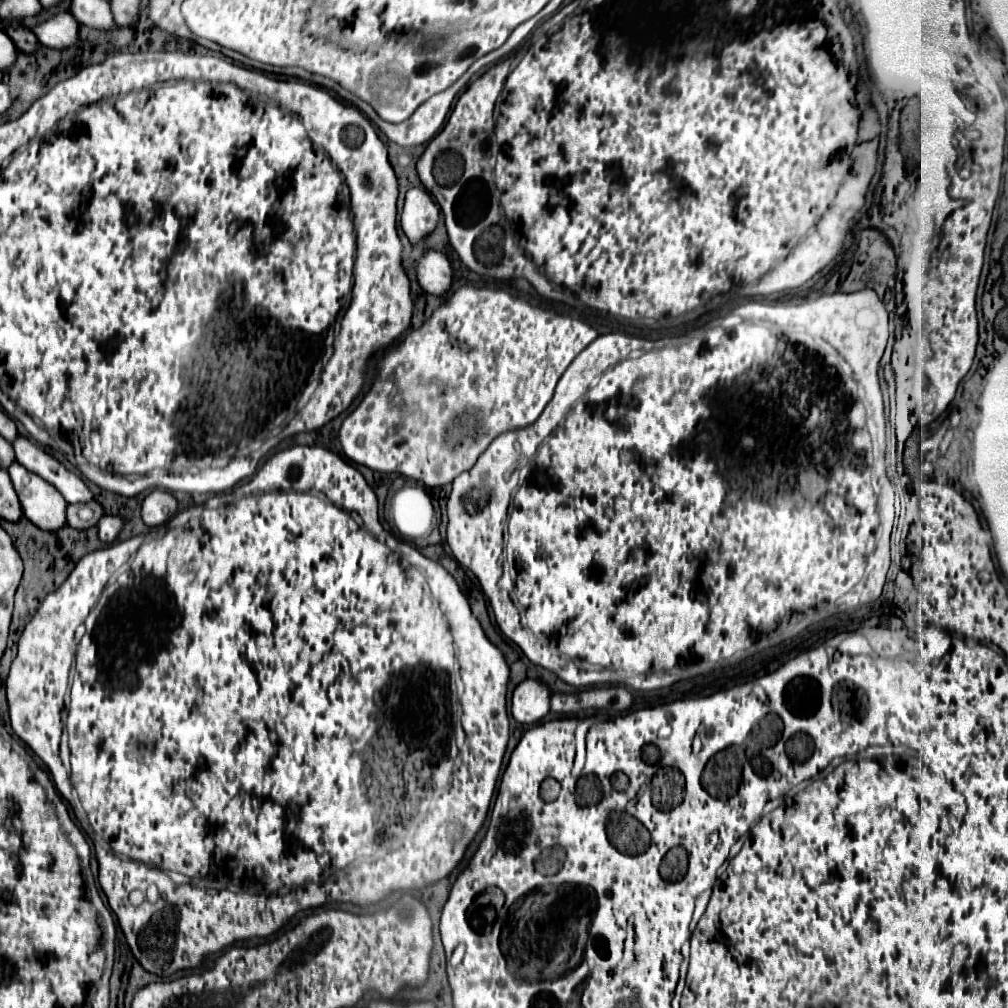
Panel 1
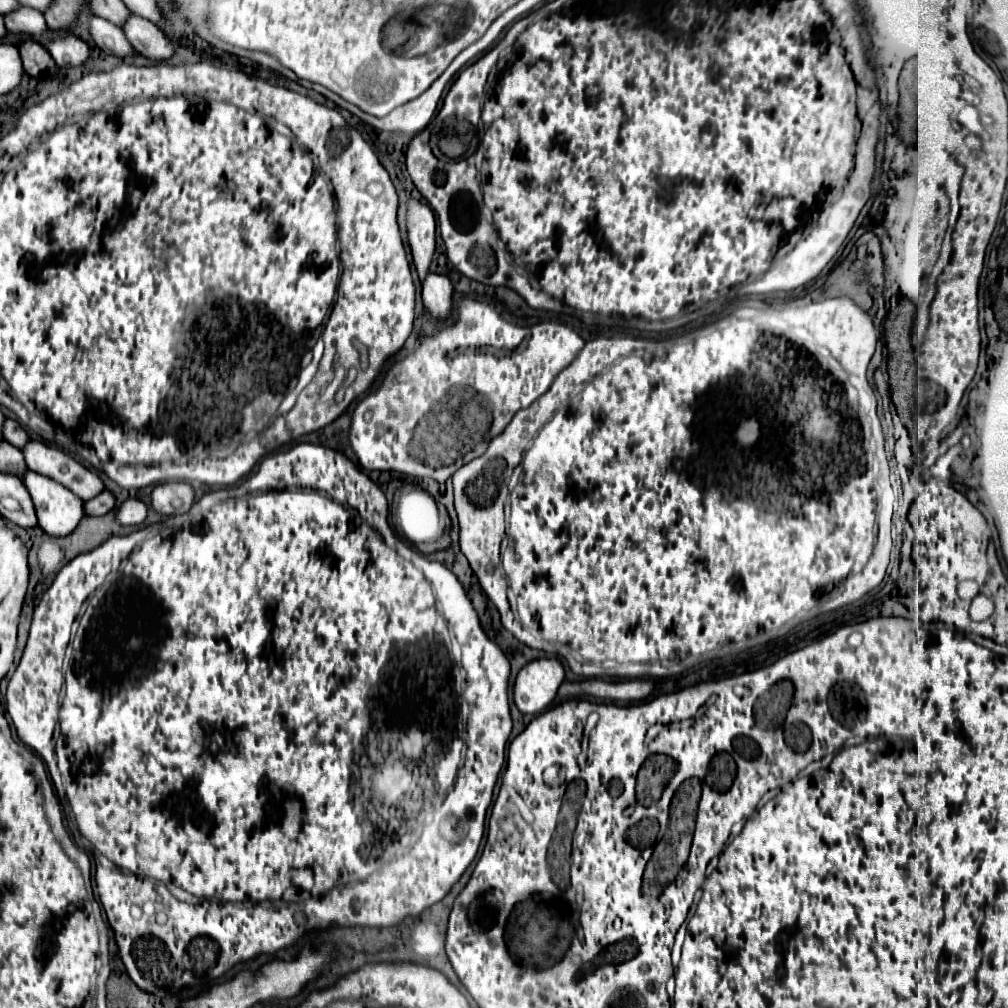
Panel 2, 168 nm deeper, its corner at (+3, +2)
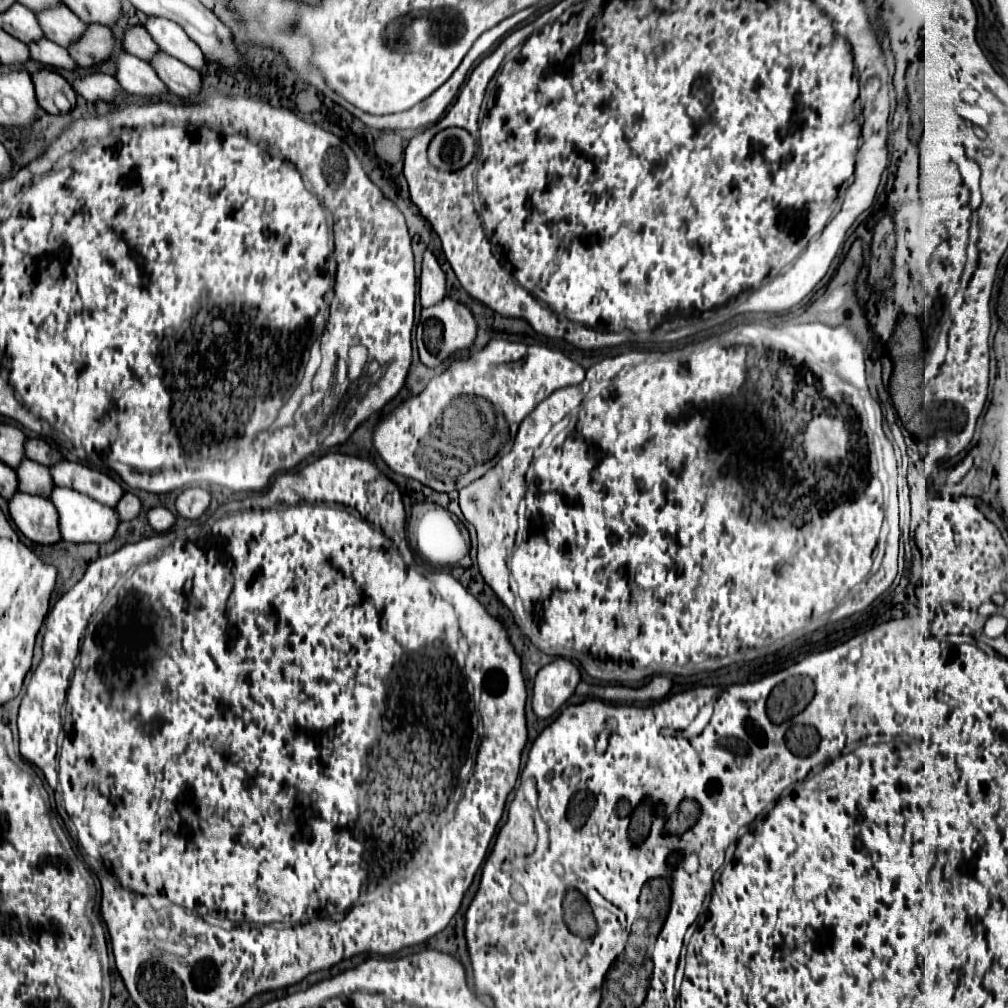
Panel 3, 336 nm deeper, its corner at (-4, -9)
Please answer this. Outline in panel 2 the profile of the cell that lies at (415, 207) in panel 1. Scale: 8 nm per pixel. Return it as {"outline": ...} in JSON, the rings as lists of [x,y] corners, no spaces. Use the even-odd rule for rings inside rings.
{"outline":[[[416,200],[408,204],[408,244],[412,250],[412,260],[420,282],[426,278],[434,254],[434,212]]]}

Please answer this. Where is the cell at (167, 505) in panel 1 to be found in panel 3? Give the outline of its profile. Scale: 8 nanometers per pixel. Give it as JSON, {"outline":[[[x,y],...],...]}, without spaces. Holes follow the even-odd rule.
{"outline":[[[193,487],[193,489],[185,489],[175,499],[175,509],[177,509],[177,515],[183,519],[199,519],[203,511],[209,507],[209,501],[211,501],[211,495],[205,489]]]}

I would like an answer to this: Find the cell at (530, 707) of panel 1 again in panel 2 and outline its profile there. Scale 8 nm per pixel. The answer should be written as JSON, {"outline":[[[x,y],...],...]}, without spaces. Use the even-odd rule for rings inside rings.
{"outline":[[[538,658],[528,662],[516,676],[514,702],[524,714],[540,714],[554,700],[564,680],[564,666],[558,658]]]}

